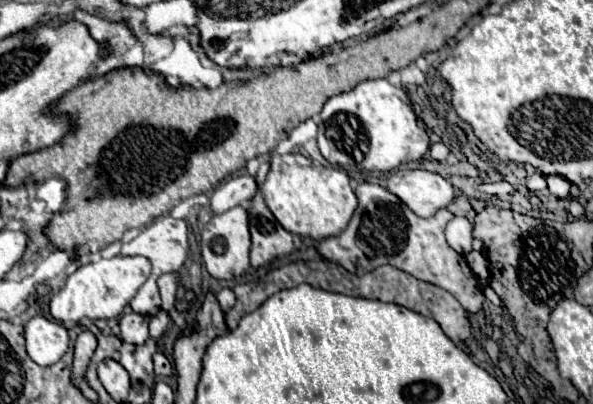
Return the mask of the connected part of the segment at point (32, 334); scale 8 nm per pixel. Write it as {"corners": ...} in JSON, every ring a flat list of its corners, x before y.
{"corners":[[35,316,25,324,27,354,39,366,51,366,63,358,69,348,67,328,61,322,49,322,43,316]]}

